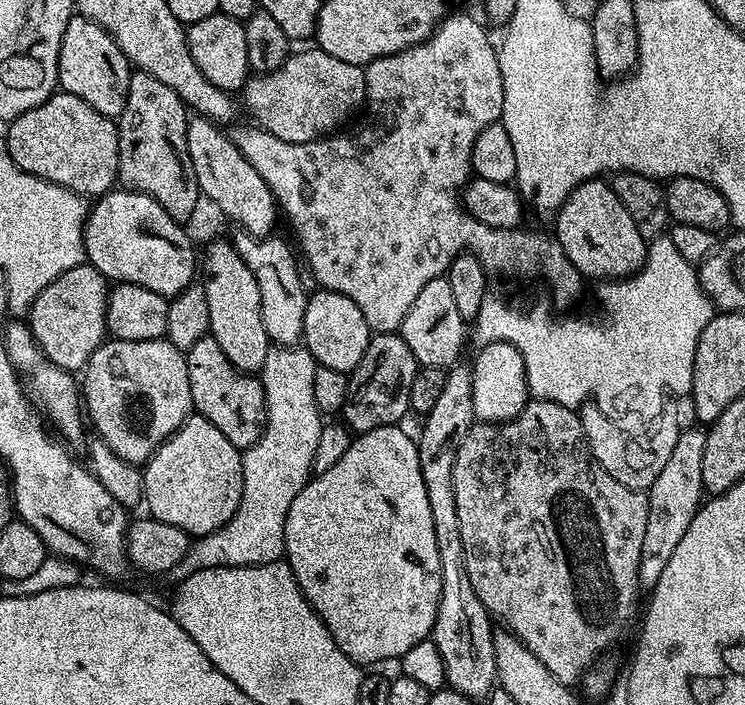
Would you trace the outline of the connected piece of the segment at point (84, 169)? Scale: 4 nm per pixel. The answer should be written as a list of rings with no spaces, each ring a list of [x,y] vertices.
[[[57,90],[42,106],[7,125],[8,153],[26,174],[54,182],[85,198],[113,191],[118,180],[118,124],[74,94]]]

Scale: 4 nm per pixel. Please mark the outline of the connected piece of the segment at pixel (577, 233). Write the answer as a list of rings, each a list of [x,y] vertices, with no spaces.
[[[607,179],[582,181],[565,200],[563,197],[555,220],[556,240],[581,277],[593,276],[596,282],[607,282],[632,276],[639,272],[648,257],[649,241],[644,239],[638,226],[634,226],[630,210],[622,206]]]

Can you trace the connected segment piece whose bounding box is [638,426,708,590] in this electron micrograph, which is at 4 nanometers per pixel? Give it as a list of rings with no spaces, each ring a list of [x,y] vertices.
[[[685,427],[680,433],[678,442],[674,442],[674,454],[670,462],[662,466],[662,474],[646,490],[648,498],[648,517],[646,518],[646,538],[642,544],[642,558],[638,566],[640,587],[650,590],[662,578],[666,562],[670,562],[682,534],[694,522],[694,514],[700,508],[706,493],[702,482],[702,450],[706,450],[707,431],[703,427]]]

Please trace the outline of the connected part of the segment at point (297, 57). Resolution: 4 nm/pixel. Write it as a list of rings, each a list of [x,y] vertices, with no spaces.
[[[309,46],[305,52],[293,51],[278,70],[249,75],[242,89],[242,108],[256,119],[253,121],[259,127],[274,134],[274,138],[305,144],[335,133],[343,125],[340,123],[365,103],[365,90],[361,65],[342,62],[342,58],[334,58],[334,54]]]

